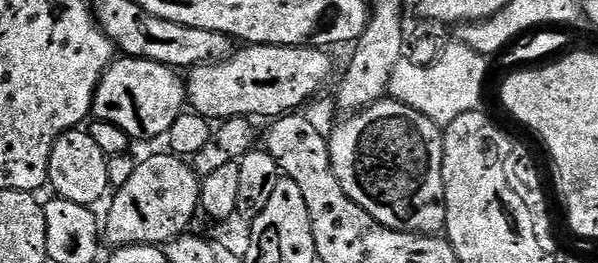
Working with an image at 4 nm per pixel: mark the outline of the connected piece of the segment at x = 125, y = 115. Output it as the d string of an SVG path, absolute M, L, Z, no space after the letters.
M121 56L113 60L108 70L102 75L102 79L96 88L96 94L92 100L91 116L98 121L108 121L122 131L128 133L129 138L136 137L160 137L163 138L171 131L174 121L186 109L186 81L178 75L177 70L171 65L163 65L158 61L151 61L145 57Z

